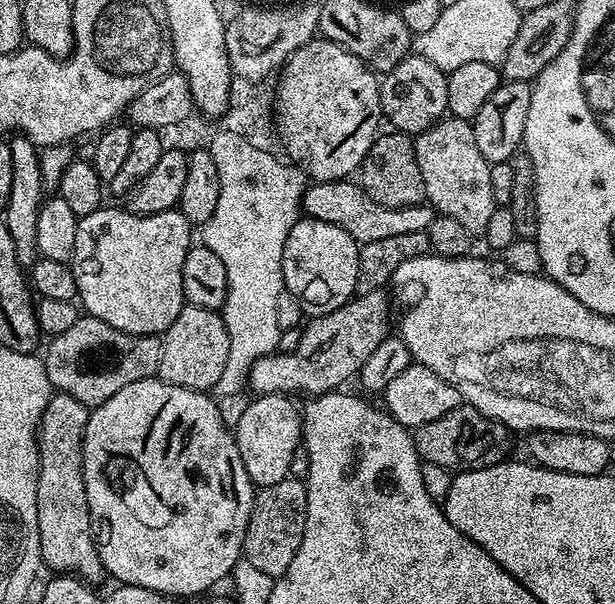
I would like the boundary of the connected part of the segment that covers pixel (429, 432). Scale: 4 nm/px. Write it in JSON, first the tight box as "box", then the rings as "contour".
{"box":[413,405,512,471],"contour":[[[470,405],[454,407],[445,417],[421,425],[413,435],[423,463],[441,465],[447,471],[476,471],[504,462],[511,451],[512,432],[503,423]]]}

